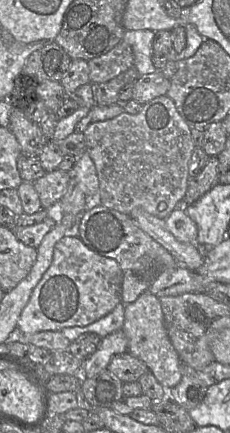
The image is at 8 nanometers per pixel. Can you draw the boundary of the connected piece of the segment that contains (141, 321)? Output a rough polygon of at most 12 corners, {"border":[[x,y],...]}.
{"border":[[147,290],[126,304],[128,353],[166,390],[180,382],[181,360],[161,302]]}

